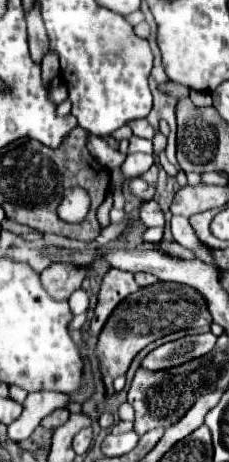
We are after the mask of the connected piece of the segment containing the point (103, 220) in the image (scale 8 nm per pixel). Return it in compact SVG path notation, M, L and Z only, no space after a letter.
M108 194L108 198L106 198L106 200L102 202L102 206L98 208L98 222L100 222L100 226L102 226L102 228L106 228L106 226L110 224L110 218L108 218L110 208L112 208L112 196Z

